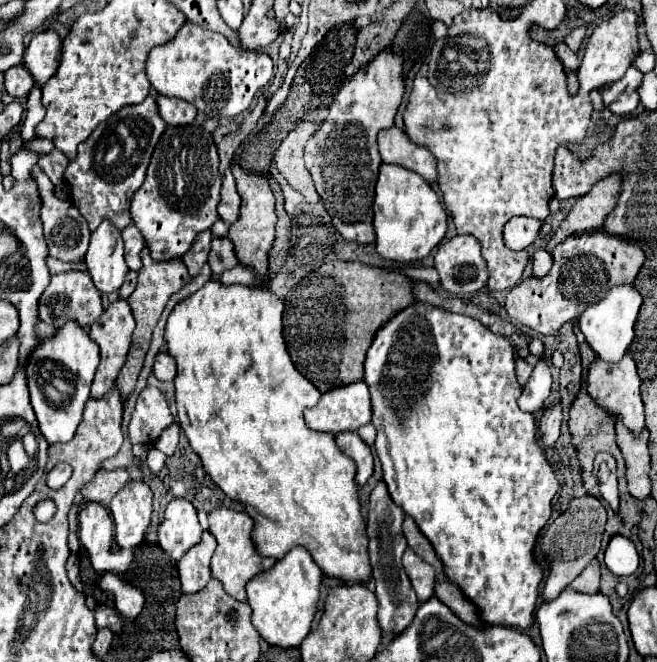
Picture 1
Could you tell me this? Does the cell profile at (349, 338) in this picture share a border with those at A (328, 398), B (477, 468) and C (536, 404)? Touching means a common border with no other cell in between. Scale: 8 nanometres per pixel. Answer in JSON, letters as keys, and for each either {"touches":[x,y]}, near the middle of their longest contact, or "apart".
{"A":{"touches":[342,385]},"B":{"touches":[374,335]},"C":"apart"}

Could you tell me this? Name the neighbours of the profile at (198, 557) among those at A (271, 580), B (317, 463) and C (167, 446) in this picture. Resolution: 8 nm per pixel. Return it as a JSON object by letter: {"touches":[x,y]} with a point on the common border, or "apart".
{"A":"apart","B":"apart","C":"apart"}

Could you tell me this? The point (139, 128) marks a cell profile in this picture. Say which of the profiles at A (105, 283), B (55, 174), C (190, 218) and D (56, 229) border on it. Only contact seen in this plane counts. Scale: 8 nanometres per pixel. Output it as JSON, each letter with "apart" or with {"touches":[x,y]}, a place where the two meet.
{"A":{"touches":[110,222]},"B":{"touches":[64,172]},"C":{"touches":[145,174]},"D":{"touches":[81,214]}}

